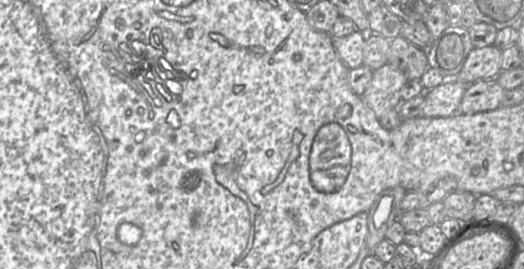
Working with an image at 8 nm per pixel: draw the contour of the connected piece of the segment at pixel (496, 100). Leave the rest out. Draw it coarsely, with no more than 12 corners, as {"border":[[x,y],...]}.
{"border":[[496,79],[467,86],[460,112],[501,106],[505,90]]}

